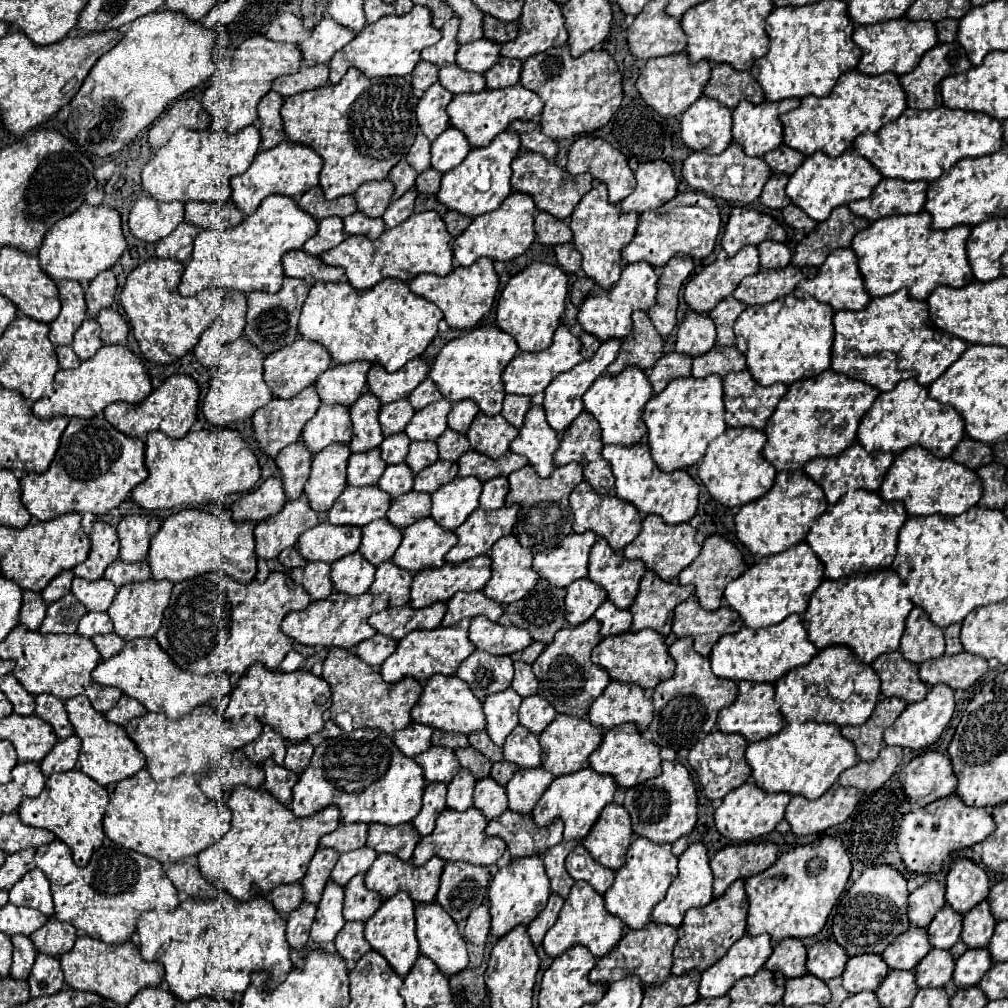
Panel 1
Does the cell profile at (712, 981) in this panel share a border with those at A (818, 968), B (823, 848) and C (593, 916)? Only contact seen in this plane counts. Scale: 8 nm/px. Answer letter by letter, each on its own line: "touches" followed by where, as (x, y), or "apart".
A: apart
B: touches (761, 934)
C: apart

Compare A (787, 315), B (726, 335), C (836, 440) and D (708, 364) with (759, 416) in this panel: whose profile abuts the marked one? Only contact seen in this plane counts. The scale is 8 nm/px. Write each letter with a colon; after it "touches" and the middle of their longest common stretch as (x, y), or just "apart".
A: touches (764, 385)
B: apart
C: touches (776, 407)
D: touches (734, 371)

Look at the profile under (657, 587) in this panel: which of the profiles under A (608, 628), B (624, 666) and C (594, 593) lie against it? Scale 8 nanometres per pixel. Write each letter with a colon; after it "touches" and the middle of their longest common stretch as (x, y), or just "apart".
A: touches (632, 618)
B: touches (649, 628)
C: apart

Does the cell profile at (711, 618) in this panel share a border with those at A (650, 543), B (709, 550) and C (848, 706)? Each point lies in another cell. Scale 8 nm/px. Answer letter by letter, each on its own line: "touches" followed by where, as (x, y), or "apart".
A: apart
B: touches (703, 607)
C: apart

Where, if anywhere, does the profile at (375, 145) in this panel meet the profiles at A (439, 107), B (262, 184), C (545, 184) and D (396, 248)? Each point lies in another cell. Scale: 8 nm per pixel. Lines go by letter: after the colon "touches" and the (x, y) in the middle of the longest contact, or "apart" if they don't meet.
A: touches (415, 114)
B: touches (314, 150)
C: apart
D: apart

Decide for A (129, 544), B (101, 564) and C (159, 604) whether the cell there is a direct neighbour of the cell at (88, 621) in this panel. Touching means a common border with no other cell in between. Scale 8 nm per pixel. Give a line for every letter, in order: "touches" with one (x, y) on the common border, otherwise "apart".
A: apart
B: apart
C: touches (110, 620)

